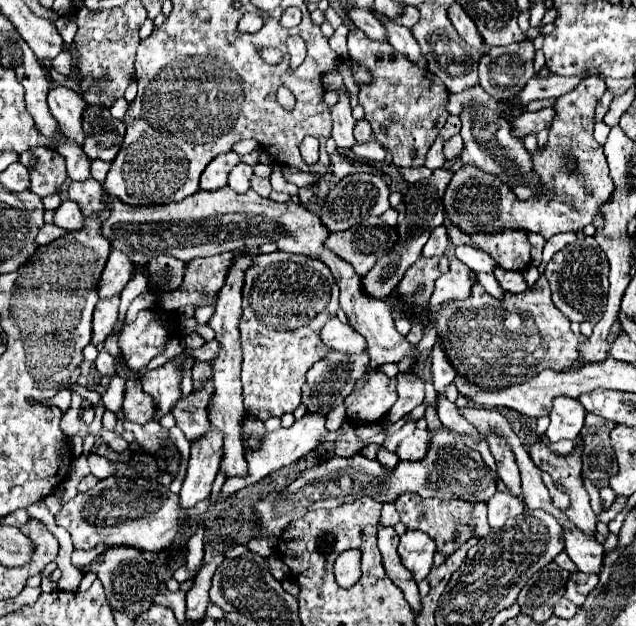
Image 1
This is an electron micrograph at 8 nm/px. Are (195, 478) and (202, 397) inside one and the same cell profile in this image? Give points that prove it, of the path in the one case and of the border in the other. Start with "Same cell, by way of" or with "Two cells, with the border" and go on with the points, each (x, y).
Two cells, with the border (192, 444), (194, 441), (197, 441), (198, 439), (205, 437), (210, 432), (211, 426)

